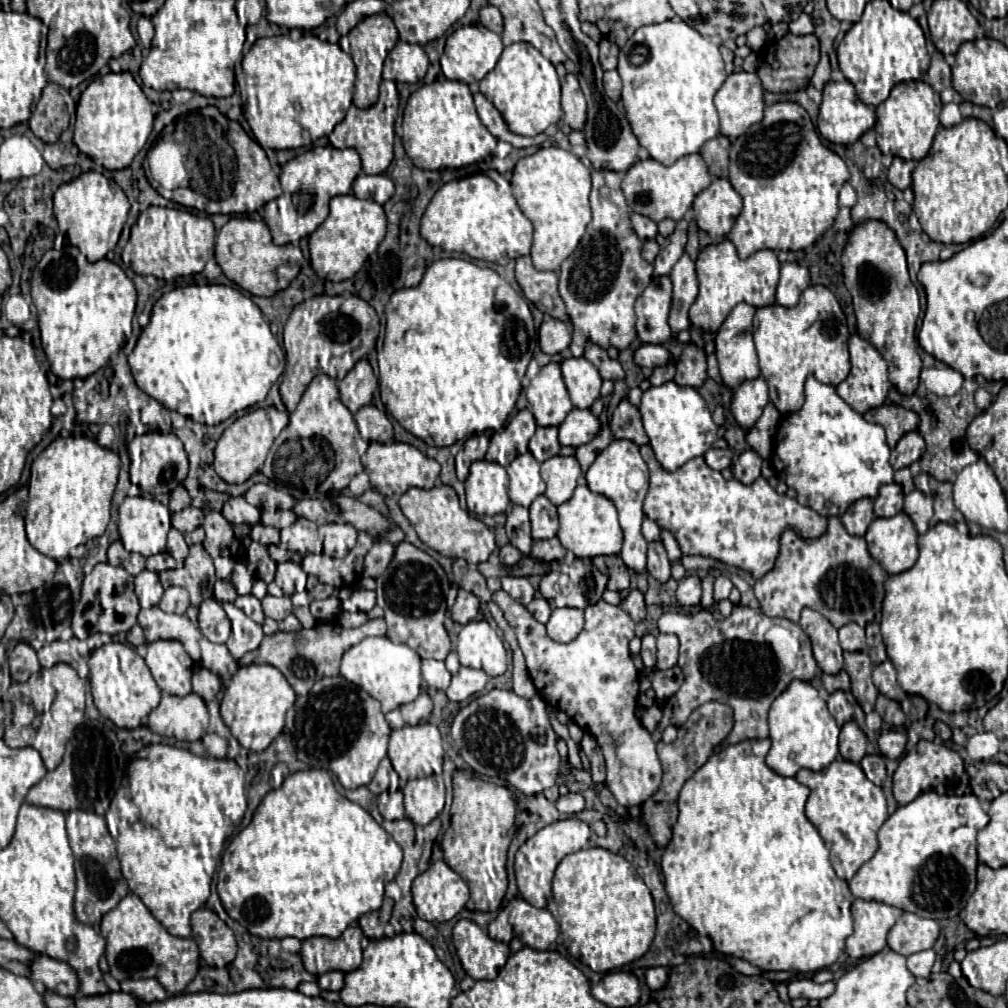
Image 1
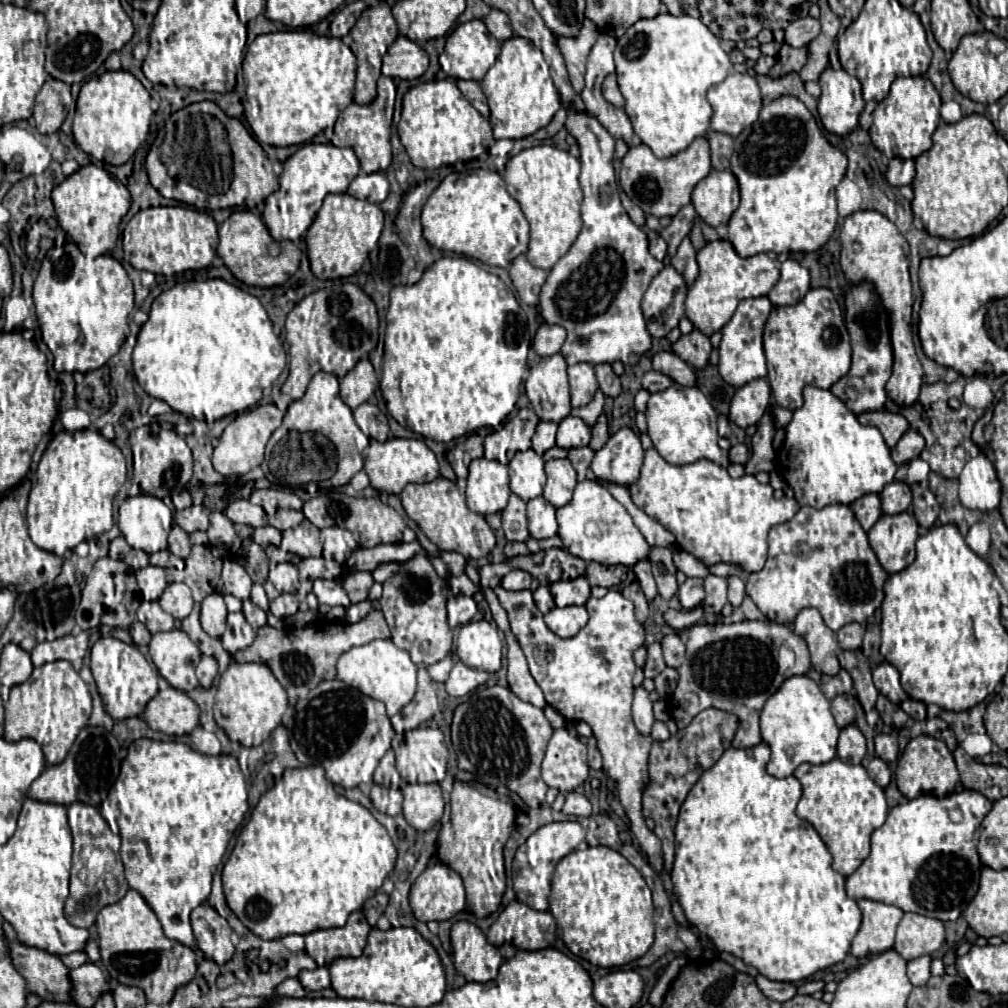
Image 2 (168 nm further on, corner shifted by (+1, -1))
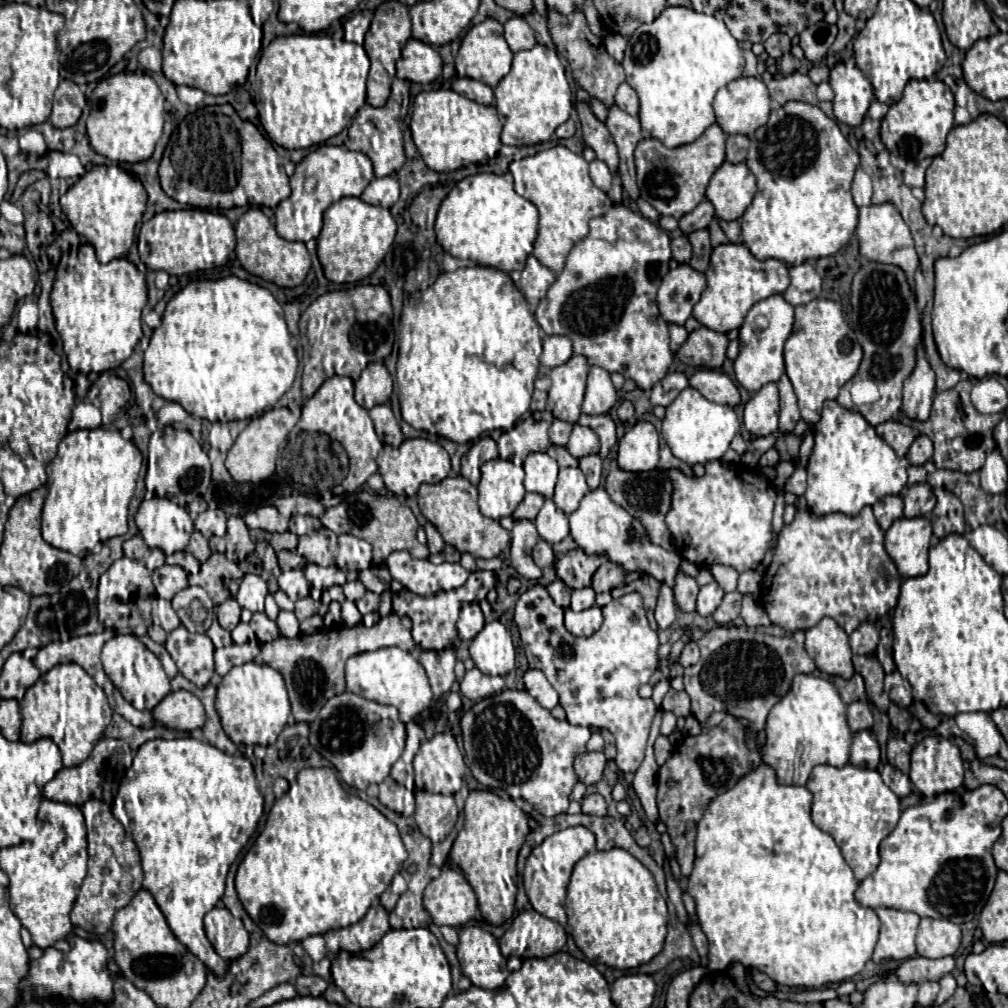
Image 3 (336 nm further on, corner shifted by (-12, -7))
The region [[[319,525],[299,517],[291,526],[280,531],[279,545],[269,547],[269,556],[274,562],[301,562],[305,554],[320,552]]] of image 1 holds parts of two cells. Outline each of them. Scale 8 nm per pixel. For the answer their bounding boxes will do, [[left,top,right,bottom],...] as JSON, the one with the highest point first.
[[280,517,320,554],[269,545,303,563]]

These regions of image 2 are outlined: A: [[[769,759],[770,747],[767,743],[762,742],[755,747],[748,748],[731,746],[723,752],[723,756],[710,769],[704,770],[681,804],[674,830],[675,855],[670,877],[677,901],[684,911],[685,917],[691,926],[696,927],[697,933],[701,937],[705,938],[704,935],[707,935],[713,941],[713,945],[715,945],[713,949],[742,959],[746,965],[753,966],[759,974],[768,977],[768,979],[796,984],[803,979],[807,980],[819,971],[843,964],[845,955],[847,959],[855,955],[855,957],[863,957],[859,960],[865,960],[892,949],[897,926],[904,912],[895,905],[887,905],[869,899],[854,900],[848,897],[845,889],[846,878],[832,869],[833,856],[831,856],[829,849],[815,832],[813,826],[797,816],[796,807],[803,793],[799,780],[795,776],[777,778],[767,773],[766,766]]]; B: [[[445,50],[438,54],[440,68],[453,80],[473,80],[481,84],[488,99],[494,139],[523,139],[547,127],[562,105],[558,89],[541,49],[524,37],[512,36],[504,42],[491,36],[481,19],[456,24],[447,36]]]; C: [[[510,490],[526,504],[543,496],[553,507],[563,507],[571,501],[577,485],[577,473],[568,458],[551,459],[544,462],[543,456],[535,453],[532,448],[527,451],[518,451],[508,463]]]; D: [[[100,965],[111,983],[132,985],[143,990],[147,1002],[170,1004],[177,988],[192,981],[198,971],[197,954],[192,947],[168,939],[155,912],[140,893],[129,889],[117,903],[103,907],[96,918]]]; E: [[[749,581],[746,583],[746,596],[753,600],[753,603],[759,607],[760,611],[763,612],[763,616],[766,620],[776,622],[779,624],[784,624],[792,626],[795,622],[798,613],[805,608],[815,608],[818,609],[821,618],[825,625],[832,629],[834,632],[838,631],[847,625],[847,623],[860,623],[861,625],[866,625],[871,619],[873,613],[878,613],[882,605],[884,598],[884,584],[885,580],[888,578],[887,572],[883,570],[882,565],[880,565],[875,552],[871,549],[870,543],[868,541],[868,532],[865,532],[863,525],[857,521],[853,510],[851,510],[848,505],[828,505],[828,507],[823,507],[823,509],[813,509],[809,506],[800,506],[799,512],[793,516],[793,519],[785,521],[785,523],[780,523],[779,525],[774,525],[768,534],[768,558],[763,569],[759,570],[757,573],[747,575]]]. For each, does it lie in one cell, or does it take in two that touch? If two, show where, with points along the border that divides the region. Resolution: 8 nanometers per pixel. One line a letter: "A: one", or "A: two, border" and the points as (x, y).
A: two, border (856, 900), (861, 919), (858, 931), (851, 939), (849, 956)
B: two, border (501, 43), (496, 59), (480, 82)
C: two, border (544, 462), (545, 483), (542, 495)
D: one
E: one

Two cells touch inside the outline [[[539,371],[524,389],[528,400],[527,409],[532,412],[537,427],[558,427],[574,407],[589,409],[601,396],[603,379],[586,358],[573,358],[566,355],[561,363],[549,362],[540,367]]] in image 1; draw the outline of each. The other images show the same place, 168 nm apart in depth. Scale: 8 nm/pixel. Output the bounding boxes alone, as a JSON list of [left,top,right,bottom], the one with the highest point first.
[[561,356,603,409],[524,362,575,427]]

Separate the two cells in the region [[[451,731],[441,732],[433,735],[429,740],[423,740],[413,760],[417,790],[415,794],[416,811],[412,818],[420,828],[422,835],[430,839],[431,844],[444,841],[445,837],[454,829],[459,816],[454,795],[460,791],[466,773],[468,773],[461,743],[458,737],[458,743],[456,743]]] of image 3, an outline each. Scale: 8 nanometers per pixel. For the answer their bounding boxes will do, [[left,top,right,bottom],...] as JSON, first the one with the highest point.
[[413,730,468,795],[412,790,459,844]]

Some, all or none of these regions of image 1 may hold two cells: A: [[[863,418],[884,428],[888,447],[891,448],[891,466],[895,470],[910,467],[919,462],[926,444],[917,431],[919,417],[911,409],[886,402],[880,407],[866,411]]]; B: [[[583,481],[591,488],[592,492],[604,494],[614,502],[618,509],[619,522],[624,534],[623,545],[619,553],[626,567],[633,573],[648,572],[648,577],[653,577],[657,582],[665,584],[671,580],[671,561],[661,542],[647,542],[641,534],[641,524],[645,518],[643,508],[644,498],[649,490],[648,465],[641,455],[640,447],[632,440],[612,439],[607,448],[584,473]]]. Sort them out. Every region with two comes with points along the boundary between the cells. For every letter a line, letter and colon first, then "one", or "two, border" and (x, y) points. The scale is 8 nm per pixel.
A: two, border (916, 430), (908, 431), (895, 444), (893, 449)
B: two, border (647, 542), (646, 557), (647, 571)

